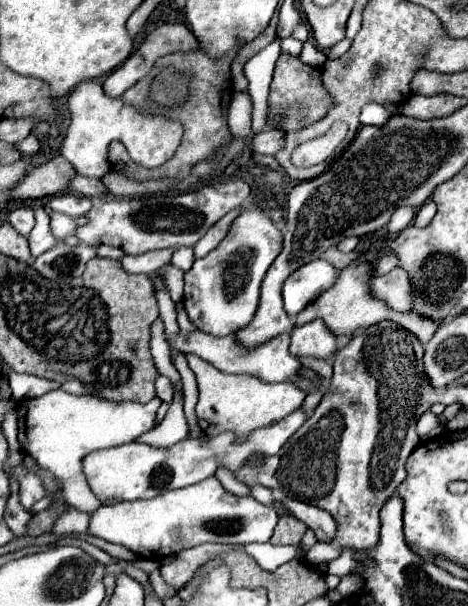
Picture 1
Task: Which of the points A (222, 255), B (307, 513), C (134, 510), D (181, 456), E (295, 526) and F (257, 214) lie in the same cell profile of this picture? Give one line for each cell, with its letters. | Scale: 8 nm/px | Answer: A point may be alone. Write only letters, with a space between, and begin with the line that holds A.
A F
B
C
D
E

